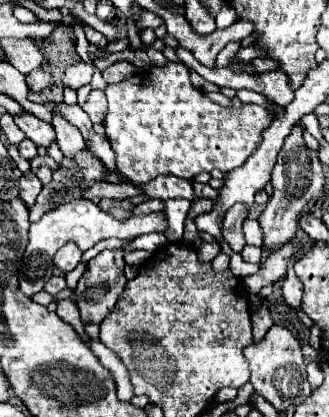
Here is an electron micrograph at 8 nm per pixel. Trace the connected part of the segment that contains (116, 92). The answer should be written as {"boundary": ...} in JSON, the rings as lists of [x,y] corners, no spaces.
{"boundary":[[[167,63],[163,67],[151,67],[149,71],[145,73],[135,73],[133,77],[121,81],[121,83],[115,83],[115,85],[107,85],[105,89],[105,95],[109,99],[109,111],[107,111],[107,117],[103,121],[105,125],[105,131],[107,131],[107,139],[111,143],[111,149],[115,151],[115,157],[117,157],[117,167],[121,171],[121,175],[125,175],[129,181],[133,181],[135,185],[145,185],[149,183],[151,179],[155,179],[157,175],[177,175],[177,177],[183,177],[183,179],[193,179],[195,175],[199,175],[201,171],[213,171],[213,169],[221,169],[223,173],[229,173],[233,171],[235,167],[241,167],[241,161],[245,161],[255,149],[257,145],[261,143],[263,139],[263,131],[269,127],[271,119],[269,119],[269,111],[261,105],[243,105],[243,107],[233,107],[233,109],[227,109],[227,107],[221,107],[213,101],[207,99],[205,93],[201,93],[199,89],[195,89],[189,81],[189,69],[187,65],[183,63]]]}

